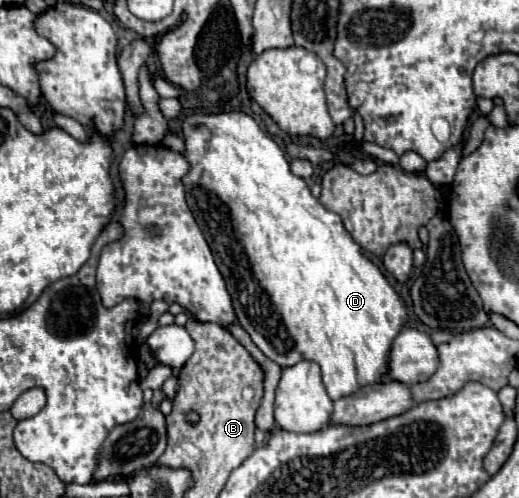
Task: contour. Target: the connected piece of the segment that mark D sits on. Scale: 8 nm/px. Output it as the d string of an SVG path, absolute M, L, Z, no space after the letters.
M242 111L194 113L194 115L188 115L182 121L182 135L184 135L184 143L186 143L184 157L186 157L186 161L190 161L190 173L186 173L186 177L182 177L182 183L186 185L186 201L190 205L190 211L196 219L198 227L202 229L204 237L208 241L212 253L214 253L214 259L216 259L216 265L218 265L222 277L226 279L226 287L228 287L228 293L232 297L238 323L246 329L246 333L252 337L252 341L258 345L258 349L266 357L270 357L274 363L278 363L280 367L296 365L302 359L316 361L322 369L324 385L326 385L328 395L332 399L352 395L354 391L358 391L364 385L382 381L384 373L388 369L390 345L392 345L394 337L398 335L398 331L402 329L402 323L408 319L408 311L402 305L402 301L398 299L396 291L388 285L388 281L380 273L380 269L368 257L364 257L360 253L360 245L354 243L350 233L346 229L342 231L342 219L336 213L324 209L320 205L320 201L310 193L304 179L290 171L290 161L286 159L284 151L278 147L278 143L272 137L268 137L260 129L260 125L254 121L252 115L242 113Z

